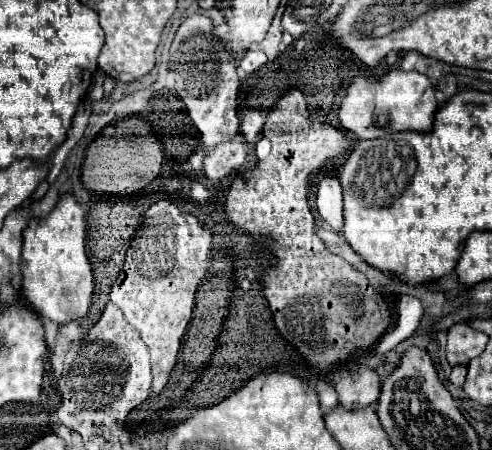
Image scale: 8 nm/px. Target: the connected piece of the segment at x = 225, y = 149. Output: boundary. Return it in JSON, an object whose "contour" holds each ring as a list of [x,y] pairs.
{"contour":[[[235,136],[229,142],[221,142],[205,154],[205,176],[219,180],[229,176],[233,170],[241,168],[247,158],[247,144],[241,136]]]}

